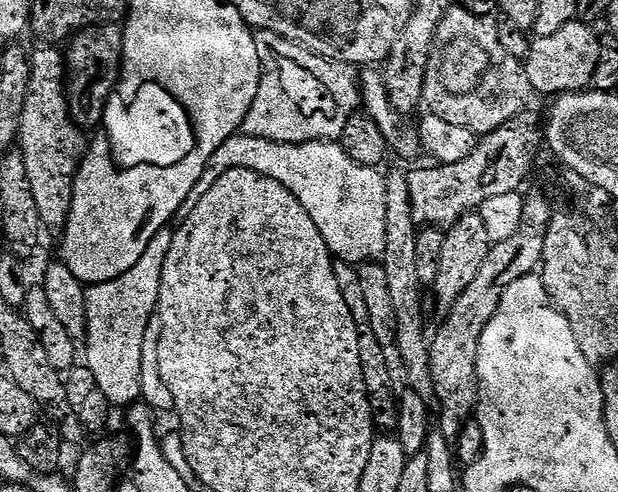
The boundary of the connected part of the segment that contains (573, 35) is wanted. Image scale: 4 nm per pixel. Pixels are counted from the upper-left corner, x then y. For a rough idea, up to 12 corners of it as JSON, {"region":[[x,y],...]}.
{"region":[[576,18],[535,36],[525,55],[532,93],[592,87],[601,45]]}

